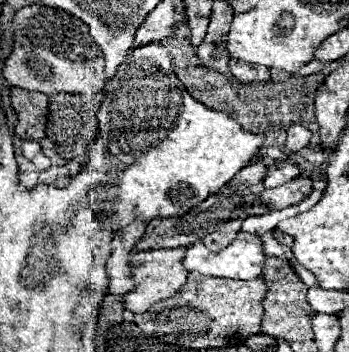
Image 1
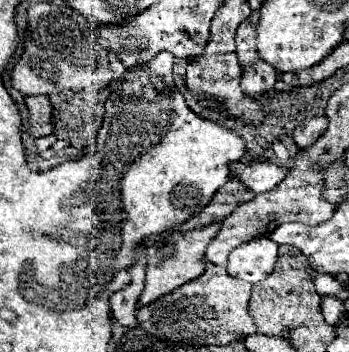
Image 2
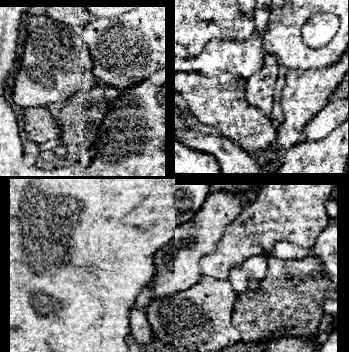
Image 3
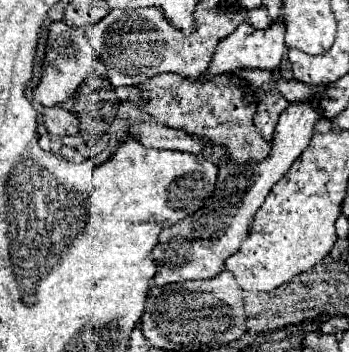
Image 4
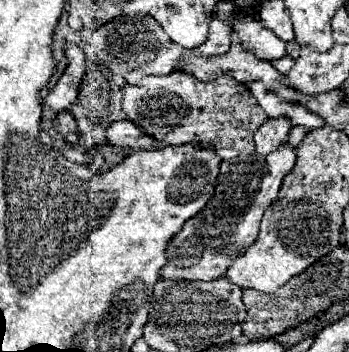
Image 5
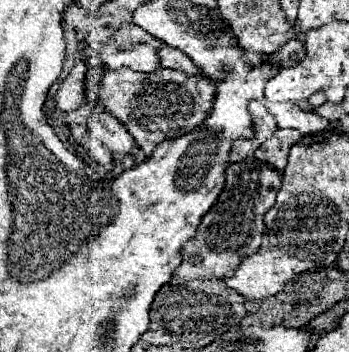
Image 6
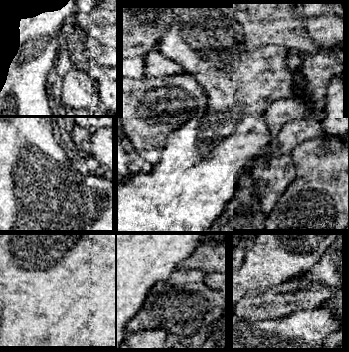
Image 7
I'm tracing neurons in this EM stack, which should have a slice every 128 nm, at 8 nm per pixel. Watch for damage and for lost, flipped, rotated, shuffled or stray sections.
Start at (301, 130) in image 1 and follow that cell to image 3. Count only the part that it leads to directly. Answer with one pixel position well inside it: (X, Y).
(335, 113)

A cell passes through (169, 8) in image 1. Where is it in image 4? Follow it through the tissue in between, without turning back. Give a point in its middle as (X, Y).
(136, 45)

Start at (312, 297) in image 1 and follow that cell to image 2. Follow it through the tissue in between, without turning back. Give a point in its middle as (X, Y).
(334, 309)

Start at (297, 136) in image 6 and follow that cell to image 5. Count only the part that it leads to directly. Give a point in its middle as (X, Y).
(275, 132)

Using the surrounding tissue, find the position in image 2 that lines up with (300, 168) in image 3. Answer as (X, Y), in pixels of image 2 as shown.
(301, 172)

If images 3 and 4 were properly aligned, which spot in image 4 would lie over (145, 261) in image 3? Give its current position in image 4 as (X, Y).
(136, 258)

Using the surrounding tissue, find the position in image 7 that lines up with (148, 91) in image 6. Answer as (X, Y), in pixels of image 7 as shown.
(154, 98)

